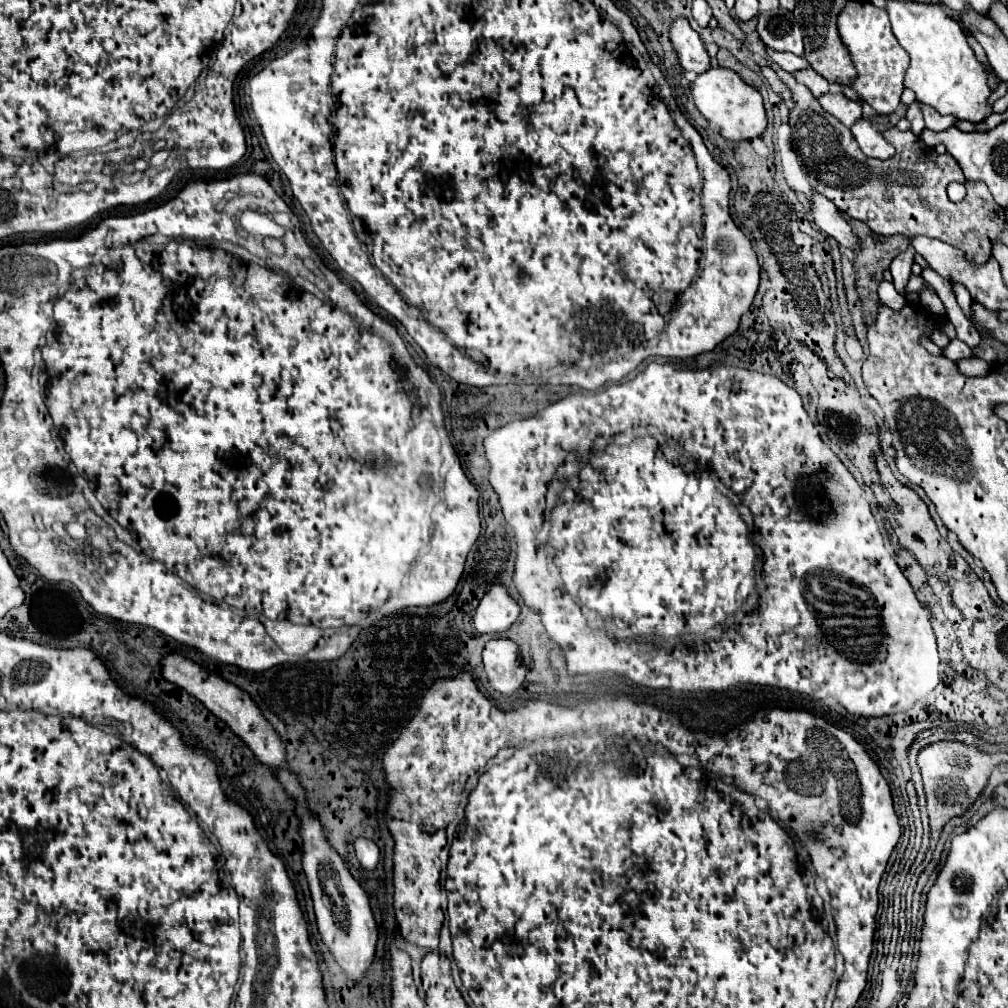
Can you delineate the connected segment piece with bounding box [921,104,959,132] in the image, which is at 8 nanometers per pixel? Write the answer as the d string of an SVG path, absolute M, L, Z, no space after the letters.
M921 104L921 112L923 112L925 126L929 130L935 130L935 132L943 132L943 130L955 126L955 122L959 120L957 116L943 116L943 114L939 114L937 110L933 110L933 108L925 106L925 104Z

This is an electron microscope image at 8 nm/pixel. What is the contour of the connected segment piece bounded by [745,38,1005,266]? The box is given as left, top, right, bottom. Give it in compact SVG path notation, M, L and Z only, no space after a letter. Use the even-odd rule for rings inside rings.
M759 38L745 46L759 54L789 86L793 94L793 108L789 112L793 150L811 186L827 196L839 212L865 222L871 232L881 236L935 236L959 248L965 258L977 266L991 258L993 240L997 240L1005 228L1005 210L993 200L989 188L985 188L983 182L965 180L953 156L937 154L909 130L901 132L897 128L889 128L883 132L883 136L895 146L895 156L889 160L867 158L859 150L851 130L845 128L845 124L839 120L833 120L833 116L821 108L809 88L799 84L793 74L777 68L777 64L769 60L767 46ZM951 182L959 182L967 188L967 196L961 202L949 200L947 186ZM921 230L935 230L935 234Z

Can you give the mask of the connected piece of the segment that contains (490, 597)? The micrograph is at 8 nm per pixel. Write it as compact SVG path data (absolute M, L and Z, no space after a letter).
M495 584L479 602L473 616L473 624L479 634L503 634L511 628L517 616L519 606L511 600L503 586Z

